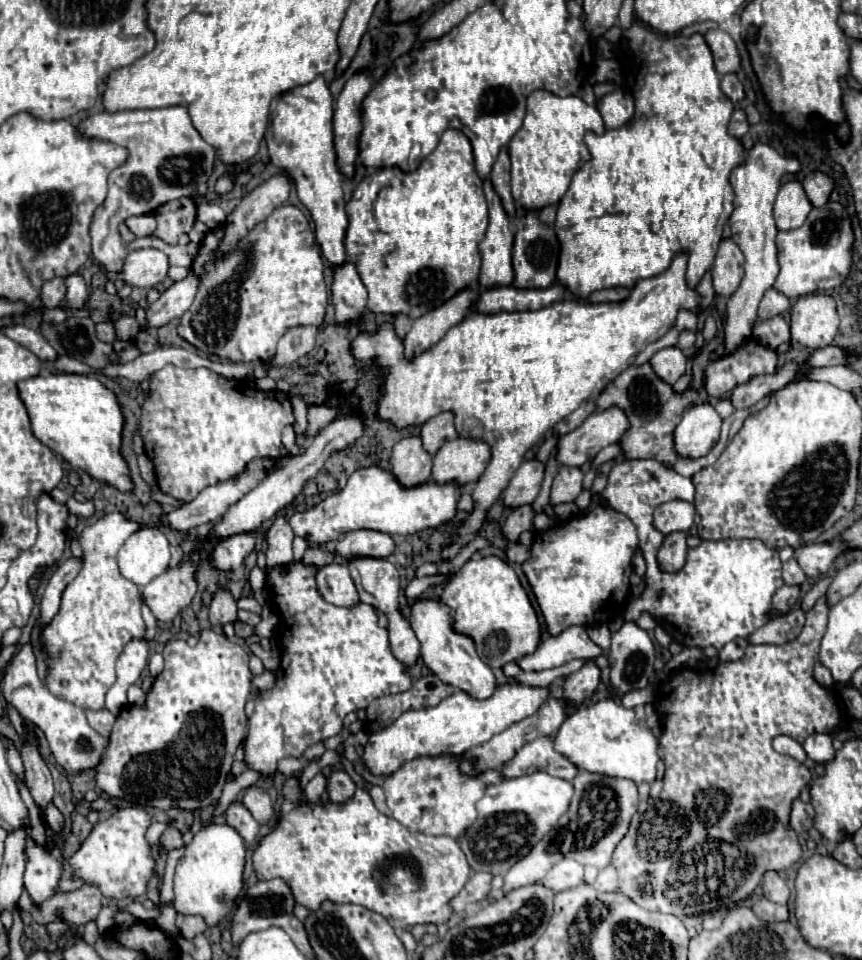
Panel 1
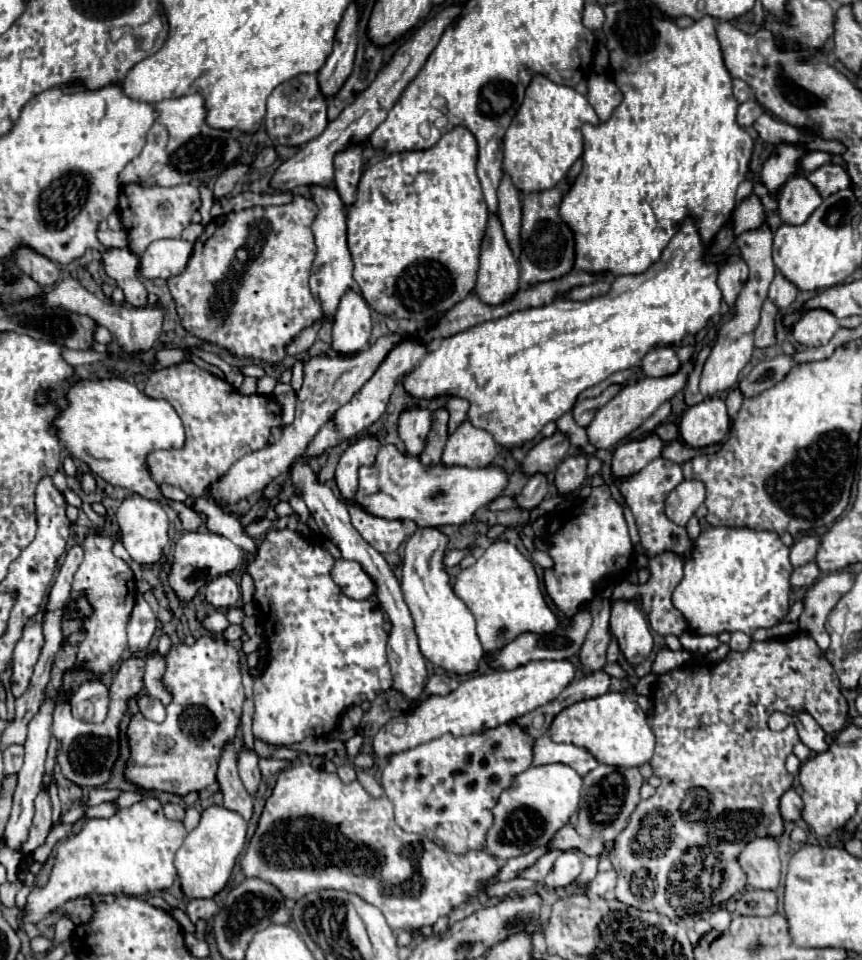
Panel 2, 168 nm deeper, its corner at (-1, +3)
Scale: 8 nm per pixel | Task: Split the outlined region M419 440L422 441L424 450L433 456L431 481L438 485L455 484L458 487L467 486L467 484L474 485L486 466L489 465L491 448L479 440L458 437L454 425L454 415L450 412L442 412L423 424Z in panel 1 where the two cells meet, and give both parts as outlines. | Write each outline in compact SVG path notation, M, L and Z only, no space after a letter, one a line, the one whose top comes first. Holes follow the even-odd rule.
M442 412L423 424L419 440L422 441L424 450L434 457L444 443L448 443L448 440L454 440L456 437L458 437L458 433L456 433L454 425L454 415L450 412Z
M456 437L433 457L432 479L438 485L474 485L489 465L491 448L479 440Z

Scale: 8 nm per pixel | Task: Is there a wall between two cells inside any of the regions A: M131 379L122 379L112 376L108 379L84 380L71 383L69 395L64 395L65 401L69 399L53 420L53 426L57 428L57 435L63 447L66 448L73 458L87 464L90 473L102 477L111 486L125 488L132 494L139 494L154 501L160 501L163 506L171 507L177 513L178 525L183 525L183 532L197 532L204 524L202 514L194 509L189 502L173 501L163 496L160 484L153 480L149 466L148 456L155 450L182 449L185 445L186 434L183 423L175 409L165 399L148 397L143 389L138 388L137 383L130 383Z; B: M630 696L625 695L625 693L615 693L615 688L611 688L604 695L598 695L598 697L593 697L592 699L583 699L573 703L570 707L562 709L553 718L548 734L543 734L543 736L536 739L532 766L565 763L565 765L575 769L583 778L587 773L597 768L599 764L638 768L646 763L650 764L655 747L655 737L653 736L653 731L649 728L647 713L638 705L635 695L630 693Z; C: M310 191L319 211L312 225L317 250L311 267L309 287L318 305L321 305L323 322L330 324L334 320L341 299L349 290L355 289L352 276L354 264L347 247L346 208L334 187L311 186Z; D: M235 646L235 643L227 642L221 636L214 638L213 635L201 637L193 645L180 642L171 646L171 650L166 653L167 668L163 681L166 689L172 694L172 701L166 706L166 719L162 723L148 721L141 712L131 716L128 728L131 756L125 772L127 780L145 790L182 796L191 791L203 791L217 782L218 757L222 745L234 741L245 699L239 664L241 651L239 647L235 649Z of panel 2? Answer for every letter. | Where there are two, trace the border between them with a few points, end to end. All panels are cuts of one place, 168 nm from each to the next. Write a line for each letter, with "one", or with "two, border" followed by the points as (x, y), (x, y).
A: one
B: two, border (549, 733), (555, 742), (570, 742), (583, 746), (599, 763)
C: one
D: one

